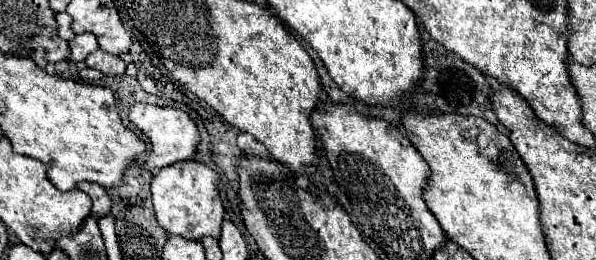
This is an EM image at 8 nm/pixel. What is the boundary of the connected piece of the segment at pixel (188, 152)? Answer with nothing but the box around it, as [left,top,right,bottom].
[129,103,199,171]

